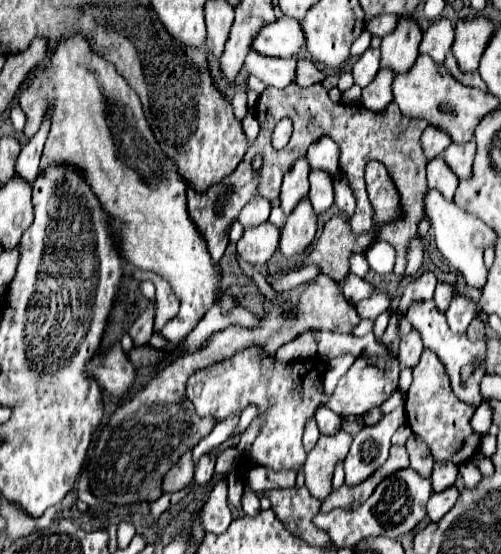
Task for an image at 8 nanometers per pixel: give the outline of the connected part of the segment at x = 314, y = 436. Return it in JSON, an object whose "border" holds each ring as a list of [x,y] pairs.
{"border":[[[311,420],[311,422],[307,424],[307,428],[305,428],[305,434],[303,434],[303,448],[305,448],[305,452],[309,452],[309,450],[314,448],[319,437],[319,428],[317,424],[315,424],[315,420]]]}

